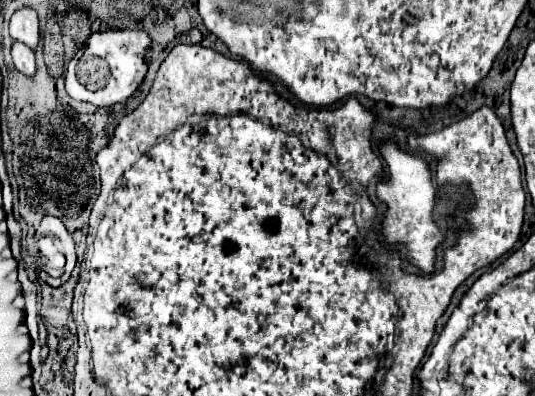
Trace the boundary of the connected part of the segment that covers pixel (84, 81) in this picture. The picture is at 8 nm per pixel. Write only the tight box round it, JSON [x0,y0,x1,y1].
[65,29,151,107]

